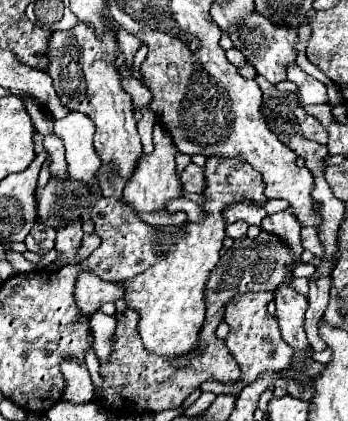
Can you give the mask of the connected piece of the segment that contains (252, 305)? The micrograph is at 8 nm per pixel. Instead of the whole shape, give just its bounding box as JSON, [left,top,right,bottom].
[211,292,293,394]

